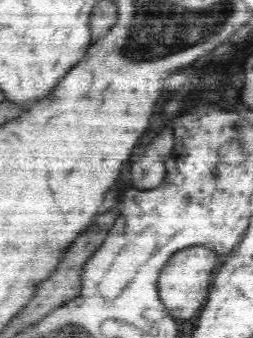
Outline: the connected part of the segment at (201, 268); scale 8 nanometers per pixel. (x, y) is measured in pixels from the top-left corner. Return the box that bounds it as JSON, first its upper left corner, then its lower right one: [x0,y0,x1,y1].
[157,246,219,321]

